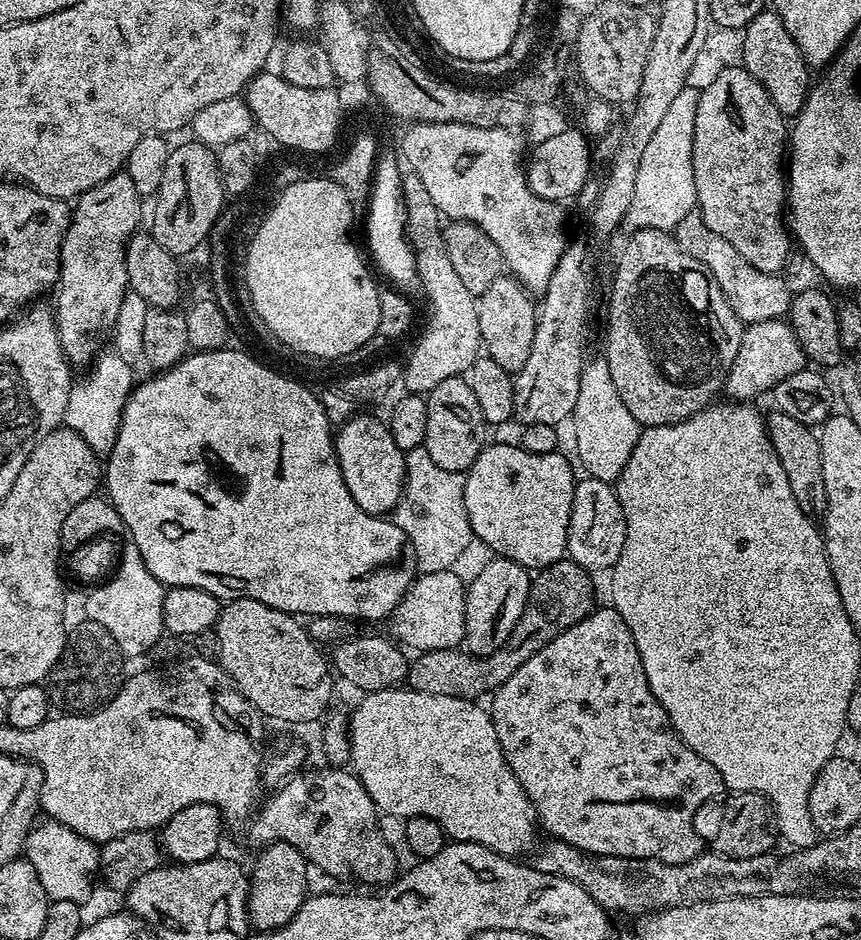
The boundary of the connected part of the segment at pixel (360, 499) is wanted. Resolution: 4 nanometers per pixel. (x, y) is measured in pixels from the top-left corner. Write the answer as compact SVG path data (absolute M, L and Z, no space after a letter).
M357 414L339 425L334 436L338 466L350 498L372 516L391 513L403 494L405 452L394 443L387 423L376 416Z

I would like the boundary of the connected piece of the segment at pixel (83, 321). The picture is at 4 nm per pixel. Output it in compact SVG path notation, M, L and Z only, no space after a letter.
M124 170L115 172L98 186L75 197L72 221L66 230L66 238L60 251L60 279L54 288L56 333L68 363L73 366L91 365L96 357L101 355L105 347L103 344L107 342L108 335L124 308L124 295L129 295L130 292L126 274L126 246L128 239L141 227L140 203L140 191L134 186L134 182L130 182L127 171Z

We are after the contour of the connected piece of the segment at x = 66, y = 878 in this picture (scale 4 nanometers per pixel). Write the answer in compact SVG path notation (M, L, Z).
M55 822L37 823L24 841L23 855L38 870L42 886L49 901L74 900L83 901L83 896L92 888L92 875L97 875L100 867L100 853L97 845L67 828L65 824Z

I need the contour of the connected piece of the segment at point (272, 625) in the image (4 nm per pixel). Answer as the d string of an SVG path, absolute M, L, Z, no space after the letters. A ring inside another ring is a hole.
M229 600L221 607L215 629L218 646L223 648L224 663L239 680L245 698L262 715L287 717L295 726L302 726L318 719L327 710L328 703L332 700L332 678L334 679L329 661L325 654L323 656L320 653L323 652L321 645L308 635L307 627L291 612L274 610L274 606L266 606L257 600Z

